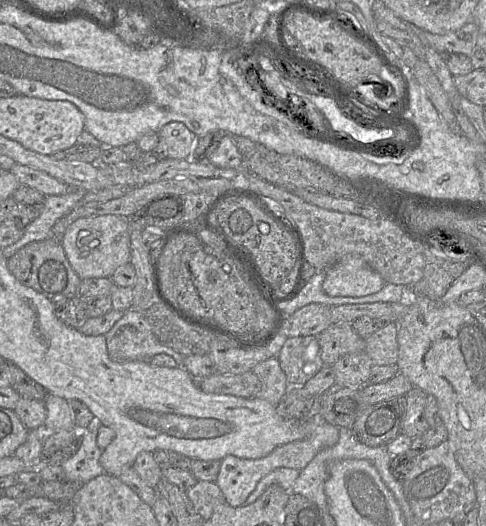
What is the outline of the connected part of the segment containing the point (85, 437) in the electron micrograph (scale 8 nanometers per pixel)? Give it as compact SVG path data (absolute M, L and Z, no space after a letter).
M93 417L87 427L78 429L79 448L61 465L65 481L80 486L105 473L99 461L103 450L97 445L97 435L101 425L101 421Z

